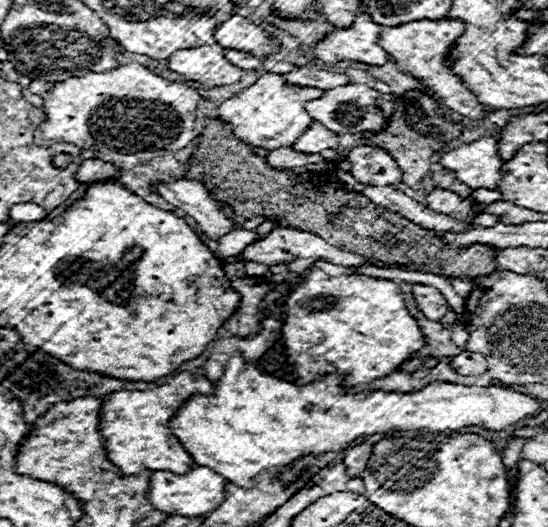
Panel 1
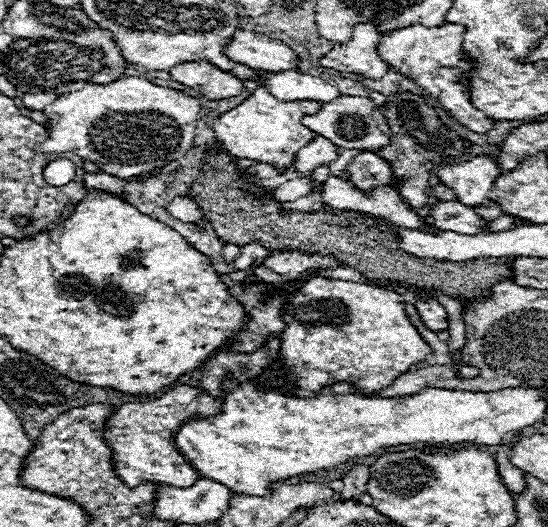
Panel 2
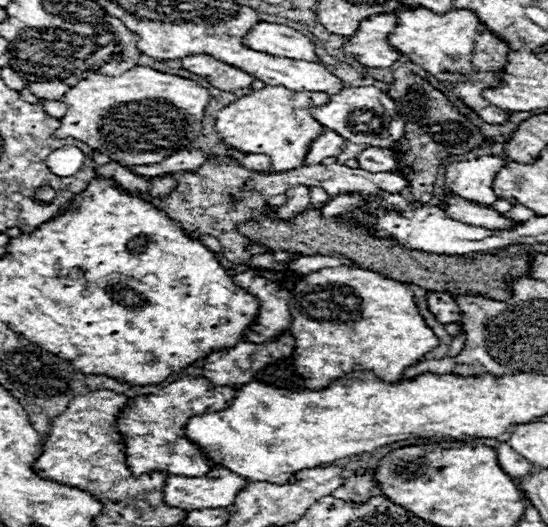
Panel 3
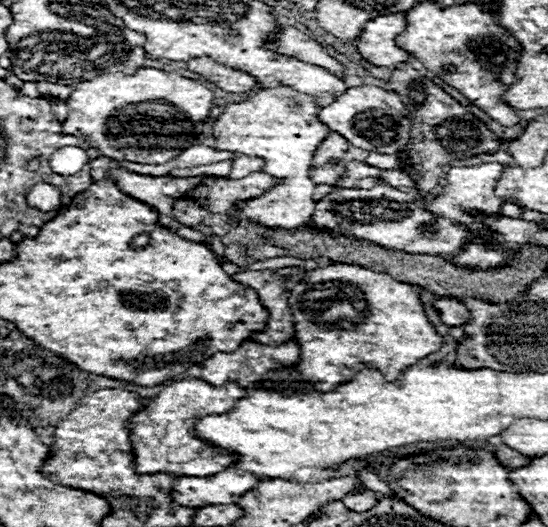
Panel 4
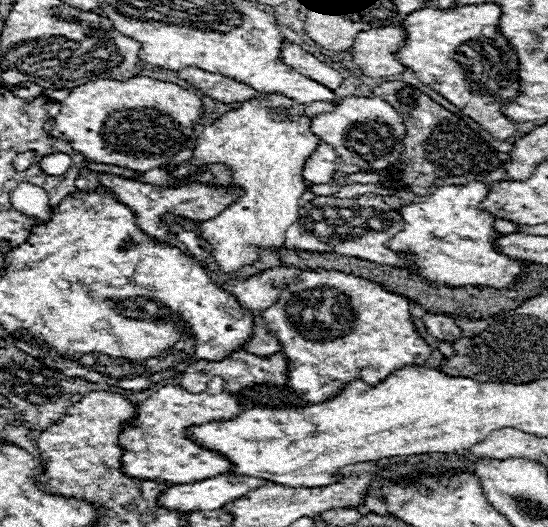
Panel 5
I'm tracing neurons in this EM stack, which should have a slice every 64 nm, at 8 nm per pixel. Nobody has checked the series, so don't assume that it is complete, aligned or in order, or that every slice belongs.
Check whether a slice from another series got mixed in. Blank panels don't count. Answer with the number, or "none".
none

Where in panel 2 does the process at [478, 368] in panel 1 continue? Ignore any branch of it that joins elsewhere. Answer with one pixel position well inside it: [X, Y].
[467, 372]

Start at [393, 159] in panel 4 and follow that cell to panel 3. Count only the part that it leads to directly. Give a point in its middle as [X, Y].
[374, 159]

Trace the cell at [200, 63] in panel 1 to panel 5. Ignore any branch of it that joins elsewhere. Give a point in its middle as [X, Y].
[217, 86]

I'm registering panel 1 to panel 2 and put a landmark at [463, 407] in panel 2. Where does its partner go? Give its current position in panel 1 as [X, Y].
[466, 398]

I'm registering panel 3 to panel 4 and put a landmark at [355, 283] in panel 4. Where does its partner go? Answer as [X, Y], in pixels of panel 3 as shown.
[355, 283]

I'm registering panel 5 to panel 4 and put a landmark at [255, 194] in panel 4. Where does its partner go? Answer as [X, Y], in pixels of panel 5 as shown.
[240, 202]

